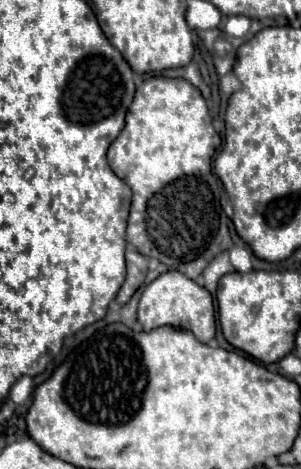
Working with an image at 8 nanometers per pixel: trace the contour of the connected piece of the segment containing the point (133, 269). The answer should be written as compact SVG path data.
M132 244L126 246L126 268L128 268L126 282L122 284L122 288L120 288L118 296L116 296L116 302L122 304L122 306L144 284L146 274L148 274L148 258L142 256L140 252L136 252L136 248L132 248Z

